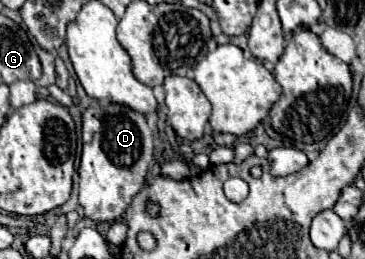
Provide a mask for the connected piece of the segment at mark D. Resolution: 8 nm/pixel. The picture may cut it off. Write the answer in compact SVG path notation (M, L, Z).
M102 102L82 112L82 156L80 156L80 206L94 222L114 222L122 218L132 196L144 186L144 176L152 164L154 136L144 114L114 102Z

